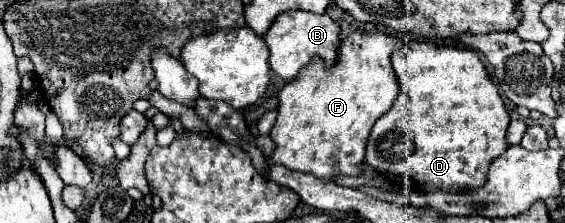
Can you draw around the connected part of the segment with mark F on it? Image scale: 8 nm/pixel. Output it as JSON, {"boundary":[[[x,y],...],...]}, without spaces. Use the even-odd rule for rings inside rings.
{"boundary":[[[354,32],[342,40],[338,66],[326,70],[322,62],[312,62],[278,92],[278,116],[270,130],[270,138],[274,142],[274,152],[268,164],[280,164],[294,172],[310,172],[322,180],[334,180],[338,176],[360,176],[366,154],[366,140],[374,122],[386,114],[398,94],[396,74],[390,64],[390,56],[396,48],[400,48],[394,36],[386,36],[382,32]]]}

